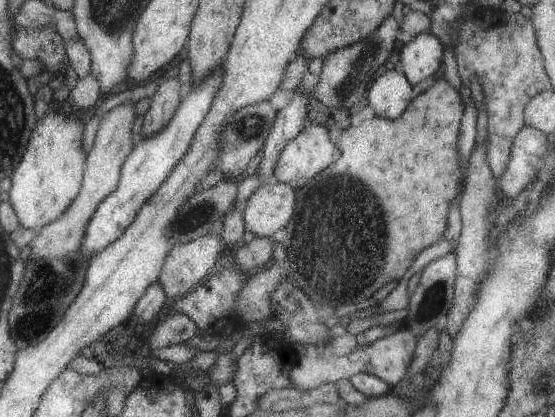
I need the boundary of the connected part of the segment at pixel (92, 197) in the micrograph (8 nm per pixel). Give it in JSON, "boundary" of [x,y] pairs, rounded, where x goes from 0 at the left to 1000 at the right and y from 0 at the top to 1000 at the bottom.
{"boundary":[[[218,249],[211,259],[204,259],[200,269],[186,273],[186,288],[175,307],[168,350],[153,379],[153,398],[150,398],[150,427],[146,427],[146,451],[135,470],[135,480],[124,489],[124,499],[92,537],[85,537],[81,547],[74,547],[67,556],[67,571],[56,580],[56,624],[88,614],[88,619],[110,619],[110,614],[124,614],[128,604],[146,595],[153,552],[157,552],[157,532],[164,528],[168,508],[175,504],[175,494],[182,489],[182,480],[189,480],[189,470],[196,470],[207,446],[214,441],[214,417],[218,417],[218,393],[225,388],[225,379],[232,374],[243,331],[236,326],[236,293],[240,293],[240,249]]]}

